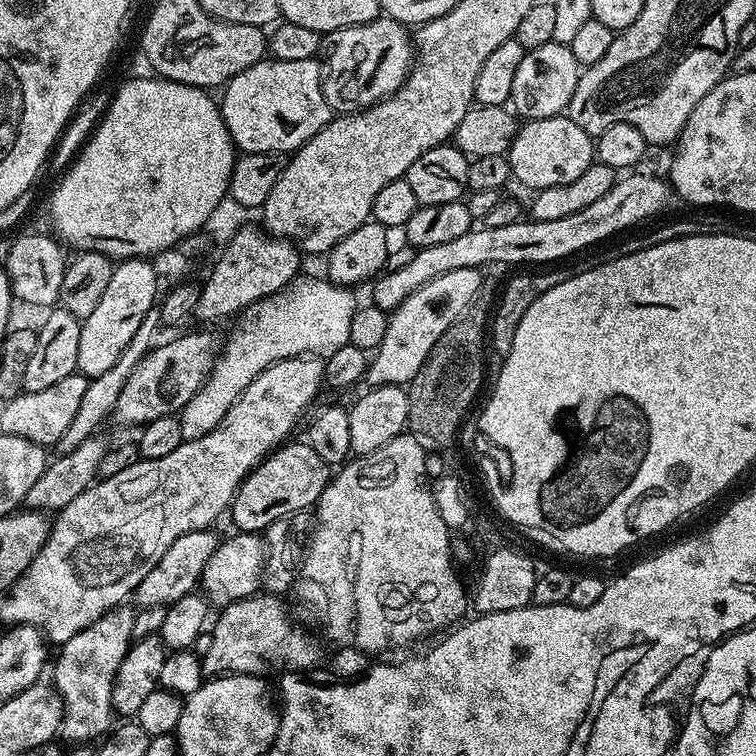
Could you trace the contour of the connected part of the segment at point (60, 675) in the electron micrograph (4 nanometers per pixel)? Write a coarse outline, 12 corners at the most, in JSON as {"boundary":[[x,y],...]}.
{"boundary":[[112,608],[59,645],[50,677],[59,735],[84,746],[114,727],[114,678],[137,609]]}

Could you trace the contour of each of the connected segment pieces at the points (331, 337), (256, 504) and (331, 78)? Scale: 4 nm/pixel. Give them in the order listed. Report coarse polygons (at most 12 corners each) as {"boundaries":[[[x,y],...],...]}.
{"boundaries":[[[297,278],[242,313],[186,402],[198,438],[274,362],[350,342],[355,291]],[[285,442],[240,484],[230,517],[263,533],[311,509],[334,472]],[[381,18],[322,40],[333,113],[373,108],[403,86],[414,40]]]}

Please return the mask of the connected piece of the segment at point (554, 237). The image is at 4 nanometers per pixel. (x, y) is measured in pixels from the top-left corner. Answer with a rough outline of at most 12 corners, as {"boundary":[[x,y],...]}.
{"boundary":[[624,174],[598,202],[542,222],[474,226],[371,285],[391,314],[450,270],[552,266],[668,204],[670,184]]}

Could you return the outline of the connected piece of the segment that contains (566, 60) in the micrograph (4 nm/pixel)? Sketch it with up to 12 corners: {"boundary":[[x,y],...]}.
{"boundary":[[569,45],[527,49],[510,104],[525,121],[561,115],[582,65]]}

